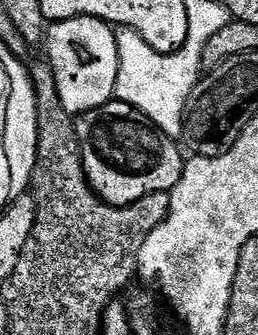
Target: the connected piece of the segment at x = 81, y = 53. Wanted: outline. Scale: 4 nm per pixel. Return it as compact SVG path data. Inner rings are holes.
M74 17L68 21L54 22L45 33L46 60L51 62L57 91L65 111L72 115L88 113L107 104L115 96L119 56L116 30L96 17Z

